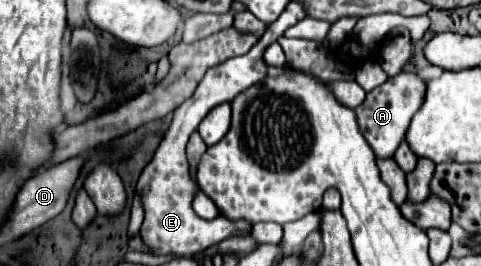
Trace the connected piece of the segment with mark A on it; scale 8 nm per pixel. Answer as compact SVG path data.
M399 72L391 76L385 84L367 92L365 102L355 108L359 130L363 130L363 136L369 146L373 146L377 158L391 158L395 154L397 146L405 138L405 130L409 128L413 114L421 108L421 102L425 100L425 86L427 82L415 72Z

